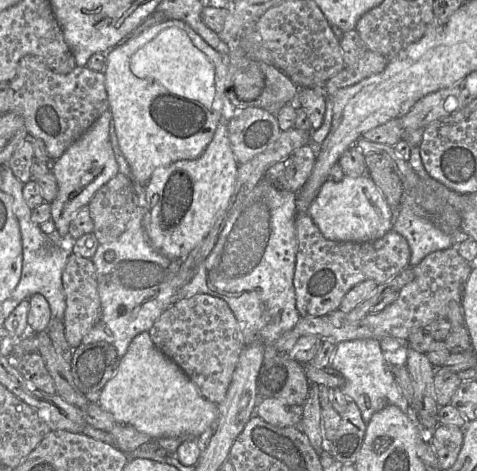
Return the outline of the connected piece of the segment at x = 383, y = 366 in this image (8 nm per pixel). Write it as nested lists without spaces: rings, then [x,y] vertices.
[[[359,339],[338,343],[329,367],[340,372],[345,378],[345,384],[339,389],[347,396],[349,402],[354,401],[357,404],[366,424],[374,413],[390,405],[399,407],[415,422],[413,411],[394,380],[378,340]]]

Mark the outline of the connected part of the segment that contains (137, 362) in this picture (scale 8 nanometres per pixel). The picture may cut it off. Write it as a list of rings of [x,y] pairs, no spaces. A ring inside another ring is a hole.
[[[148,332],[133,338],[115,375],[100,391],[97,404],[112,414],[118,425],[132,426],[153,440],[162,437],[198,439],[212,429],[218,415],[218,405],[200,394],[180,367],[155,347]]]

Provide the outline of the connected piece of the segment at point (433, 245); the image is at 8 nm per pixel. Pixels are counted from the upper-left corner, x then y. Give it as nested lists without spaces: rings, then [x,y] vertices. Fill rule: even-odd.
[[[400,203],[397,210],[394,210],[395,218],[393,221],[392,230],[403,236],[410,248],[409,265],[411,267],[417,265],[426,255],[437,250],[447,249],[455,246],[454,238],[451,235],[443,232],[427,217],[420,217],[413,213],[410,206]]]

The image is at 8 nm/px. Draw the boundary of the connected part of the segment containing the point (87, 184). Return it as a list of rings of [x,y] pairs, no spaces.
[[[107,110],[59,159],[51,163],[51,171],[58,183],[57,196],[51,203],[51,219],[62,238],[68,238],[69,225],[74,214],[88,205],[95,193],[119,173],[110,142],[111,121],[111,111]]]

